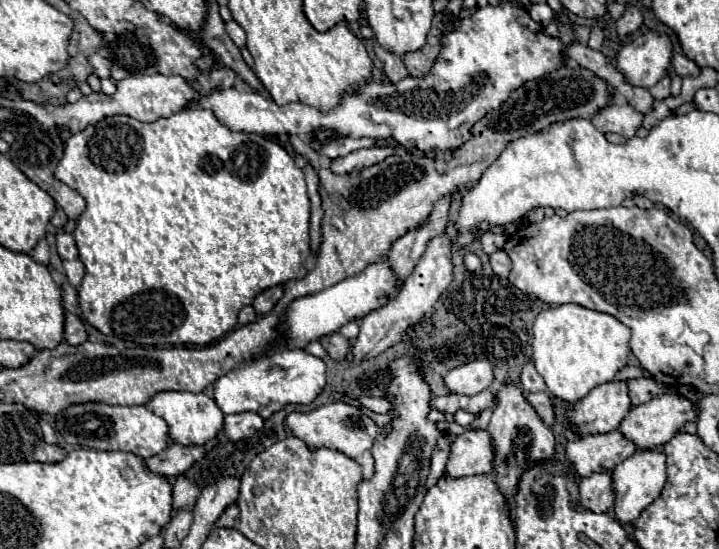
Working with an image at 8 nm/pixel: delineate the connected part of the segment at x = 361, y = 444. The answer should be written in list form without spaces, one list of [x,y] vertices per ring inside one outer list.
[[[330,403],[322,405],[310,413],[290,413],[286,417],[286,425],[292,429],[292,433],[306,441],[310,447],[328,447],[328,449],[338,449],[346,453],[348,457],[356,459],[364,471],[364,479],[372,477],[374,474],[374,458],[372,456],[372,445],[378,435],[390,433],[390,425],[376,425],[366,413],[360,409],[348,405],[348,403]]]

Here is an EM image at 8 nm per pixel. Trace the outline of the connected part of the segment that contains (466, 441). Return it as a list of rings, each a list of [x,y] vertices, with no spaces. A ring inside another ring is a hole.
[[[466,431],[450,445],[444,477],[492,475],[492,445],[488,431]]]

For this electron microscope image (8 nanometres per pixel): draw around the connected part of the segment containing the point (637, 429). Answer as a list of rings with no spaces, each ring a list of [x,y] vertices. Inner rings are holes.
[[[666,393],[666,395],[654,397],[652,401],[644,403],[644,405],[632,407],[630,413],[624,417],[624,421],[620,423],[618,431],[624,437],[628,437],[628,441],[632,441],[640,451],[648,451],[648,449],[660,447],[666,441],[670,441],[674,437],[674,433],[684,427],[686,421],[696,421],[696,411],[694,411],[692,401],[690,399],[684,399],[680,395]]]

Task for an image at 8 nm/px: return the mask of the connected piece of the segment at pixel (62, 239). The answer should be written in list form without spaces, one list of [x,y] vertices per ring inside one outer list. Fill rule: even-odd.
[[[58,233],[56,235],[56,249],[58,249],[58,255],[62,259],[76,259],[78,257],[76,243],[74,243],[74,237],[70,233]]]

